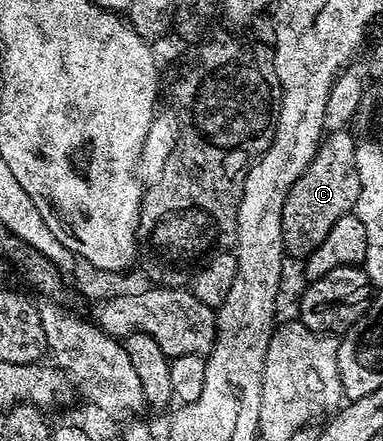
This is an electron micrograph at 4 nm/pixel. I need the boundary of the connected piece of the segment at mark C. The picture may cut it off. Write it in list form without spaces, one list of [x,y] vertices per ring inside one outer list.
[[[346,129],[328,133],[309,167],[290,188],[282,207],[282,242],[288,257],[305,260],[314,255],[335,222],[354,211],[361,188],[357,144],[356,137]]]

